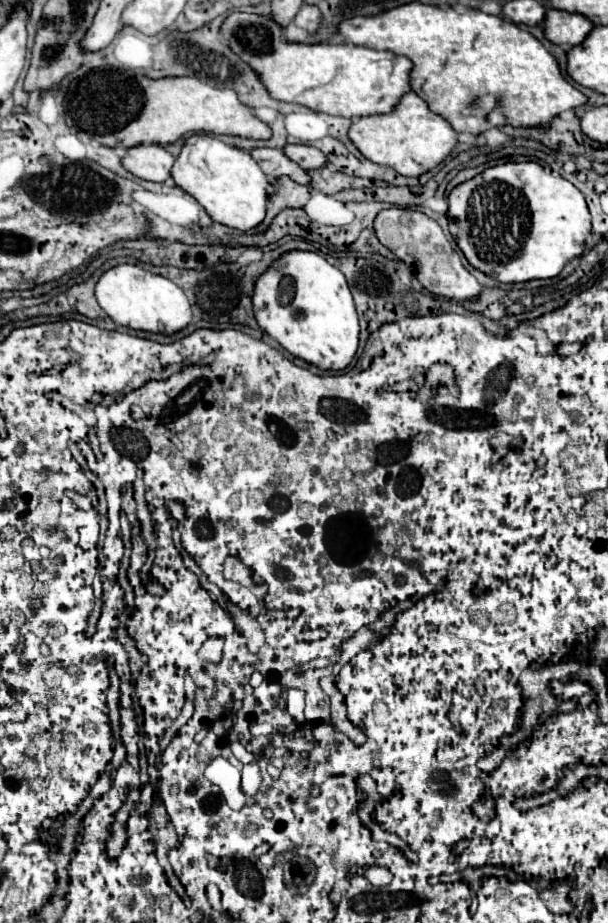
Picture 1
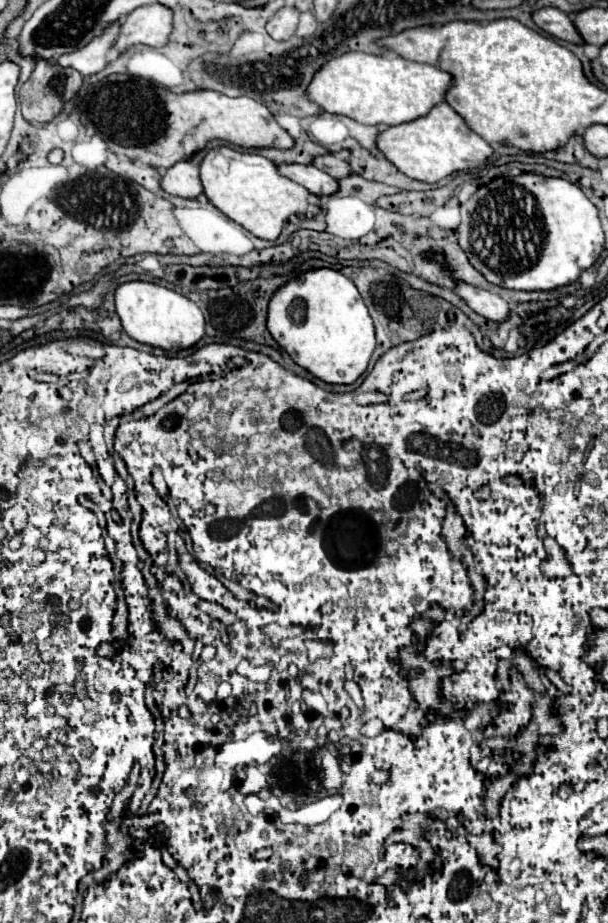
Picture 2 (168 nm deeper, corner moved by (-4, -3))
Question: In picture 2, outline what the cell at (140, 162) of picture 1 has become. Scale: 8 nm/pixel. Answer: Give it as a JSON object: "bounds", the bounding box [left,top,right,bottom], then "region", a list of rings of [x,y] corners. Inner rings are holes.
{"bounds":[161,158,203,198],"region":[[[193,158],[175,162],[171,168],[163,172],[161,188],[169,194],[183,196],[183,198],[195,198],[203,194],[201,182],[197,180],[197,162]]]}

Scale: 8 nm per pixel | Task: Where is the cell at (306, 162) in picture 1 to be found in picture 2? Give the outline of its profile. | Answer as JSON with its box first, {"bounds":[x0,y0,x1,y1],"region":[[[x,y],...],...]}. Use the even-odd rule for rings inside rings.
{"bounds":[311,154,351,178],"region":[[[325,154],[325,156],[315,156],[311,162],[315,168],[321,168],[323,172],[327,172],[333,178],[345,178],[351,174],[351,168],[345,160],[339,160],[335,154]]]}

